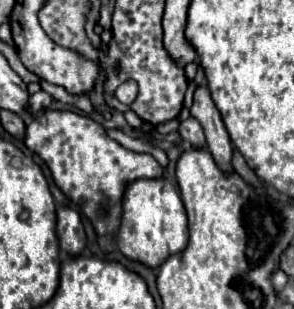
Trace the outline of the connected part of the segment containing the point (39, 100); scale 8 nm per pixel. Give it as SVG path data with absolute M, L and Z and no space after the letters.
M40 90L40 92L36 92L36 94L32 94L32 96L30 96L32 112L38 112L38 110L48 108L48 106L50 106L50 102L52 102L52 96L50 96L48 92L44 92L44 90Z

